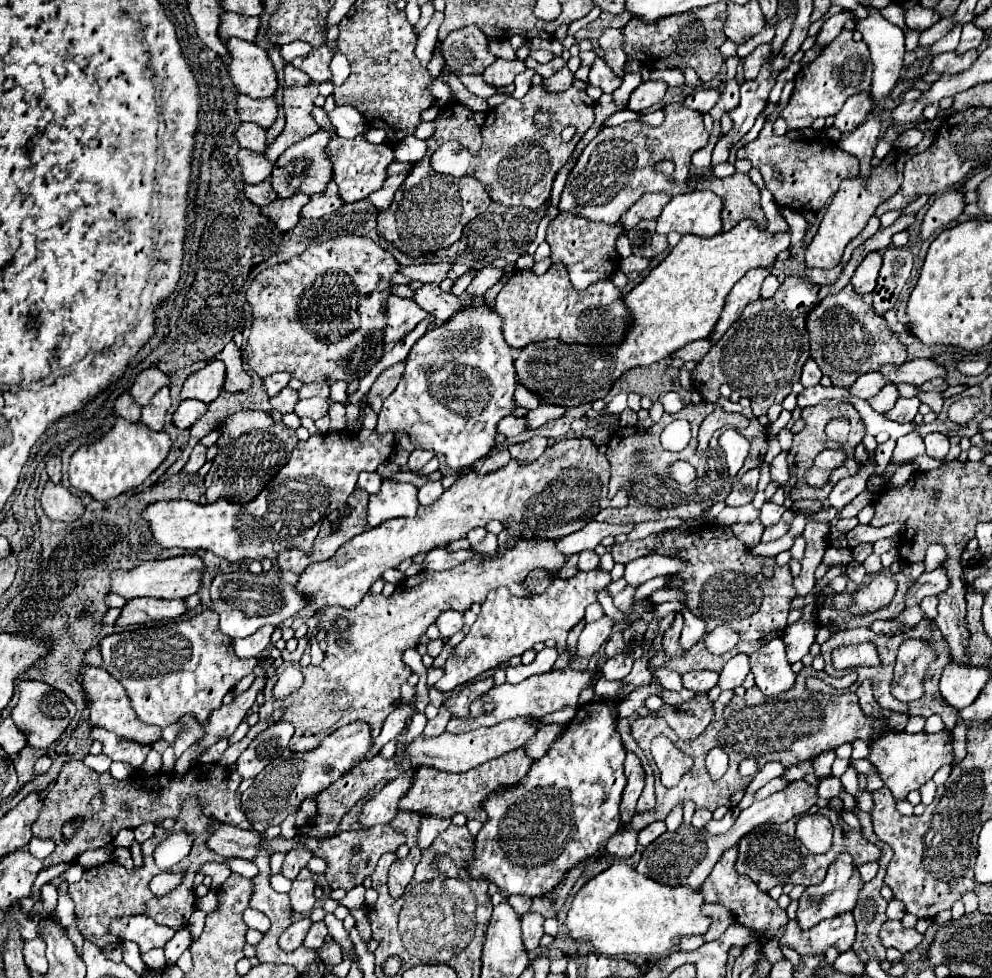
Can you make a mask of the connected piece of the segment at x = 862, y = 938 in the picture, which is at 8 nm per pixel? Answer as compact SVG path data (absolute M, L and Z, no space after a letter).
M884 842L880 844L882 848L882 858L880 858L880 872L870 880L868 884L862 886L862 892L858 896L858 904L852 910L856 918L856 940L852 950L860 956L862 962L866 962L872 956L878 956L880 960L886 958L886 948L880 942L880 928L888 920L886 918L886 906L888 902L880 896L880 888L884 884L884 872L888 862L892 860L892 848L886 846Z

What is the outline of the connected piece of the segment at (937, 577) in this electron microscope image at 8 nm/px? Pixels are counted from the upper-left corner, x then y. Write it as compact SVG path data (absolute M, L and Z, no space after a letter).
M938 568L934 572L924 572L916 584L908 590L906 594L906 606L914 606L920 604L926 596L938 596L942 594L946 588L950 586L950 576L946 574L946 570Z

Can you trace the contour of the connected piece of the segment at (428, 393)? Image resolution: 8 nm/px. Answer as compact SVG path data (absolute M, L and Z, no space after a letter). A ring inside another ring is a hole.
M472 300L462 312L456 312L456 316L454 316L450 322L446 322L444 326L430 328L430 330L428 330L428 332L414 344L414 348L410 350L410 356L408 356L408 360L406 360L406 370L404 370L404 376L402 376L400 384L398 384L396 390L384 400L384 406L382 406L380 414L378 414L380 432L384 434L384 432L398 432L398 430L402 430L402 432L412 434L412 442L414 442L416 448L432 450L432 452L436 452L436 454L440 452L440 454L446 458L446 466L452 468L452 470L460 470L460 468L468 468L468 466L472 466L474 462L482 460L482 458L496 446L496 424L498 424L504 416L514 414L514 410L518 408L516 402L514 402L514 384L516 384L514 356L516 356L516 354L518 354L518 350L510 348L510 346L506 344L504 336L502 336L502 318L498 316L498 312L492 312L492 310L488 310L486 304L476 304L476 302ZM454 338L474 338L474 340L472 340L472 344L464 344L464 342L460 342L460 344L456 344L456 346L448 346L448 342L454 340Z

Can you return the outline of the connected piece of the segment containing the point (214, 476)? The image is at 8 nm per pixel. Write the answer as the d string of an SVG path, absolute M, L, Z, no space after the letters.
M262 410L238 412L224 420L220 424L220 430L224 432L218 440L220 452L214 458L214 466L206 476L208 480L212 480L212 484L206 488L208 502L216 502L220 498L238 504L250 502L280 472L282 464L286 464L290 452L298 444L298 436L294 430L286 428L282 422L276 424L272 416Z

